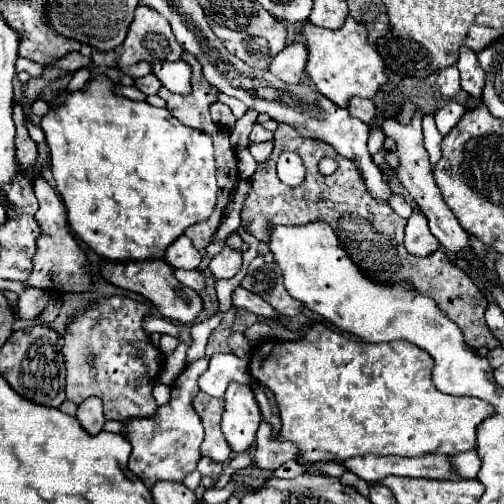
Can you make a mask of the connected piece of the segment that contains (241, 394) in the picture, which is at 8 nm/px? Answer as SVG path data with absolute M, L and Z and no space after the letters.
M231 382L225 392L225 412L221 420L223 436L235 454L245 452L255 442L259 428L259 406L251 388Z

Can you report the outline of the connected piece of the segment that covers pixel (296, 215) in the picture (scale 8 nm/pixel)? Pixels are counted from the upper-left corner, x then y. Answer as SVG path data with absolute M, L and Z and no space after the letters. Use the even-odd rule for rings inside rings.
M279 124L273 142L275 148L271 158L267 162L261 162L255 174L251 176L251 192L241 212L243 222L249 222L247 228L257 240L267 242L271 224L299 226L299 224L323 220L331 224L343 250L349 254L349 258L359 266L359 270L367 278L387 286L407 282L415 292L433 298L439 310L447 314L447 318L461 328L463 338L471 348L485 346L491 350L501 346L483 320L483 312L487 308L487 298L483 296L483 292L473 284L473 280L461 268L449 262L443 250L437 250L425 258L417 258L405 252L403 248L405 220L399 214L395 214L387 204L377 204L371 198L351 160L339 156L327 142L301 138L297 130L287 124ZM283 150L291 150L303 158L307 174L299 186L287 186L277 176L277 158L281 156ZM325 156L337 162L337 170L331 176L323 176L319 172L319 160Z

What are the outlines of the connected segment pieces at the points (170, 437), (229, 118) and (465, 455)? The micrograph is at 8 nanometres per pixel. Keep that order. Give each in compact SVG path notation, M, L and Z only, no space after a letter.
M201 358L189 364L173 384L171 402L161 406L155 418L135 418L127 422L127 440L133 446L129 470L135 472L149 490L161 480L183 482L183 478L197 468L201 458L199 446L203 442L203 426L197 412L193 410L193 398L199 394L197 378L207 370L207 366L209 358Z
M221 102L211 104L211 118L217 124L221 124L223 128L227 128L228 131L232 131L236 123L236 118L231 110L229 110L229 106L227 104L221 104Z
M461 452L461 454L455 454L453 456L453 464L457 466L457 472L463 476L463 478L475 478L479 468L481 468L481 460L477 456L477 452Z

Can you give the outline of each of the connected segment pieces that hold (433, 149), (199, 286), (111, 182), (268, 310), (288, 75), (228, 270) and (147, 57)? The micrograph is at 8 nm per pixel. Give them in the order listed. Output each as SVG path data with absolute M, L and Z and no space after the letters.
M435 110L429 112L425 118L423 118L423 134L424 136L424 146L429 154L429 160L431 162L431 169L434 170L437 162L441 158L441 134L435 126Z
M175 270L175 276L179 278L181 284L193 288L193 290L203 290L205 288L205 278L199 270Z
M97 76L91 78L85 88L69 92L69 90L59 90L55 100L57 104L51 104L49 112L41 118L41 130L45 134L47 146L51 150L51 172L57 184L57 192L61 194L65 208L67 208L67 220L69 226L75 230L75 234L79 234L79 238L83 242L87 242L87 246L97 252L101 258L105 260L121 260L121 262L129 262L129 260L147 260L147 258L163 258L165 256L165 248L179 238L187 226L207 220L207 216L211 216L215 202L217 202L217 180L215 180L215 162L213 162L213 144L211 138L205 136L203 132L195 130L195 128L187 128L185 124L181 124L175 116L171 116L165 108L155 108L147 102L135 102L129 100L125 96L119 96L115 92L115 82L109 76Z
M237 286L237 288L233 290L233 306L235 306L235 308L249 310L249 312L259 314L259 316L277 318L277 312L275 312L263 298L259 298L259 296L253 294L253 292L247 292L243 286Z
M293 42L285 46L271 62L269 72L273 72L285 84L299 84L305 72L307 50L301 42Z
M223 244L221 252L211 260L209 270L217 276L217 278L233 278L241 268L241 252Z
M137 6L135 18L133 18L133 22L129 26L129 32L127 32L127 38L123 42L119 66L127 68L127 66L133 66L141 60L145 60L145 62L175 62L175 60L181 60L183 52L185 52L183 46L179 46L179 42L175 40L173 32L171 32L171 26L165 18L159 12L155 12L153 8Z

